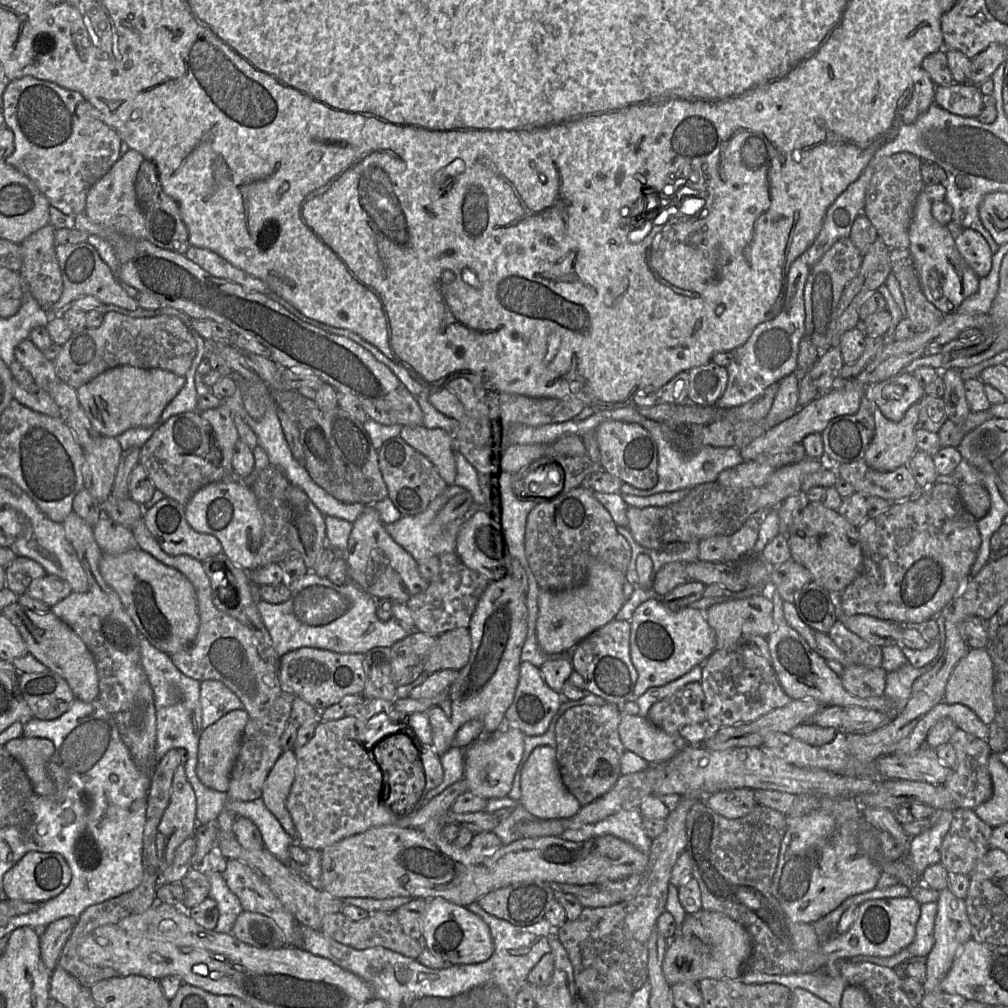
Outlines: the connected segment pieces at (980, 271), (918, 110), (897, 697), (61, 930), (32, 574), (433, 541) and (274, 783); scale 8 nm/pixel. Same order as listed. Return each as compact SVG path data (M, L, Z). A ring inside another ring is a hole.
M966 228L955 238L955 244L960 255L979 278L989 274L994 253L979 232Z
M916 68L911 71L913 80L913 93L910 102L903 111L903 123L911 124L924 114L932 104L936 85L929 74L923 68Z
M910 663L902 665L886 675L884 696L898 712L904 709L912 691L914 681L927 672L927 667L914 668Z
M63 917L40 931L41 959L51 973L58 966L61 951L72 933L75 921L73 917Z
M17 556L5 569L5 587L17 595L25 594L30 583L45 576L45 569L36 561Z
M447 485L442 494L437 496L433 501L429 503L427 508L416 515L412 516L401 516L396 522L385 524L385 529L392 539L402 546L408 553L416 560L416 562L431 556L439 556L443 553L455 552L456 538L459 529L465 517L459 517L449 523L439 536L429 536L427 534L427 527L432 523L434 518L440 509L451 499L454 495L466 491L465 488L457 485Z
M294 751L282 752L264 782L261 796L267 809L293 838L297 838L297 831L286 808L286 800L295 779L296 766Z

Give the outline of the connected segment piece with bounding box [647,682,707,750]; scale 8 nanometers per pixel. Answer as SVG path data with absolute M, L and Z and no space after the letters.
M691 682L677 690L674 694L656 702L648 711L648 720L670 735L679 750L688 745L681 737L680 731L686 725L706 724L706 699L700 682Z

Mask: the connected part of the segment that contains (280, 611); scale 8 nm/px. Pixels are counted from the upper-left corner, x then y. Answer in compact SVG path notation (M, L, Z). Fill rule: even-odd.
M309 571L289 582L291 595L288 600L271 604L264 600L257 603L262 620L271 636L274 648L281 657L287 652L312 647L337 653L361 653L375 647L391 647L407 636L394 617L381 621L376 615L376 598L360 589L353 582L335 585L327 577Z

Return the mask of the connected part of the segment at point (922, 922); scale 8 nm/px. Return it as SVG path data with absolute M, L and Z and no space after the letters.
M928 902L921 904L919 920L916 924L914 940L906 948L889 957L876 957L860 955L849 959L853 962L868 962L889 968L897 969L912 957L926 958L931 952L934 939L934 924L937 914L937 903Z

